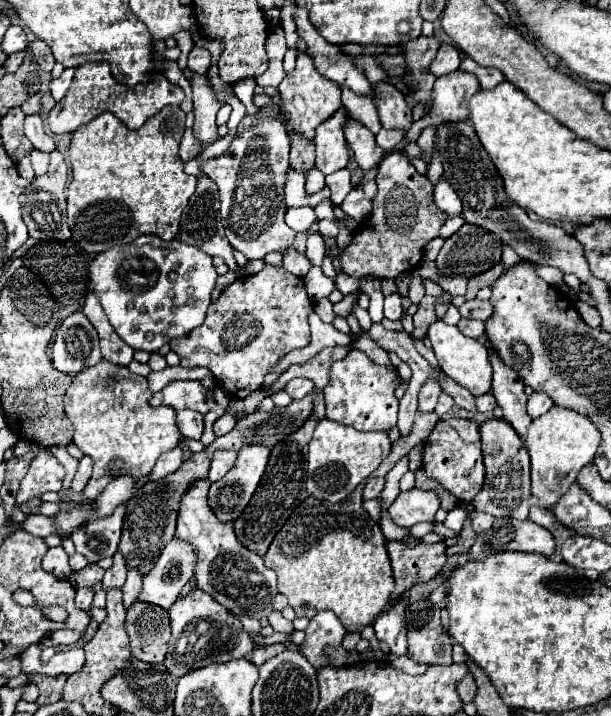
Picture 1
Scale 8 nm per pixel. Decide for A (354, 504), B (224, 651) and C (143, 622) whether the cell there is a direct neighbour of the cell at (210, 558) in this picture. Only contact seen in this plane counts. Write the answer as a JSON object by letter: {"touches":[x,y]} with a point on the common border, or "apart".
{"A":{"touches":[274,573]},"B":{"touches":[216,600]},"C":"apart"}

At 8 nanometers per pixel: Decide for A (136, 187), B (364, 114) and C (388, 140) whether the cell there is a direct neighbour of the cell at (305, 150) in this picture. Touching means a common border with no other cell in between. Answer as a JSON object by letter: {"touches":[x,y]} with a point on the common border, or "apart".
{"A":"apart","B":"apart","C":"apart"}

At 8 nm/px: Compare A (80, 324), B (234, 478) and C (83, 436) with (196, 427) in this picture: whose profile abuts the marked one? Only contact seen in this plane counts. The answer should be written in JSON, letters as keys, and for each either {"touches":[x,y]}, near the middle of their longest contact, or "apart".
{"A":"apart","B":"apart","C":{"touches":[176,424]}}

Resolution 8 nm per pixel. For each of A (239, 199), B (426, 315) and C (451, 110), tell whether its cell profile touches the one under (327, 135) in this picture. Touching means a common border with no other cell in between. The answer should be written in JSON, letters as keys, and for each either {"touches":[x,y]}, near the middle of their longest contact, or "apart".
{"A":"apart","B":"apart","C":"apart"}

